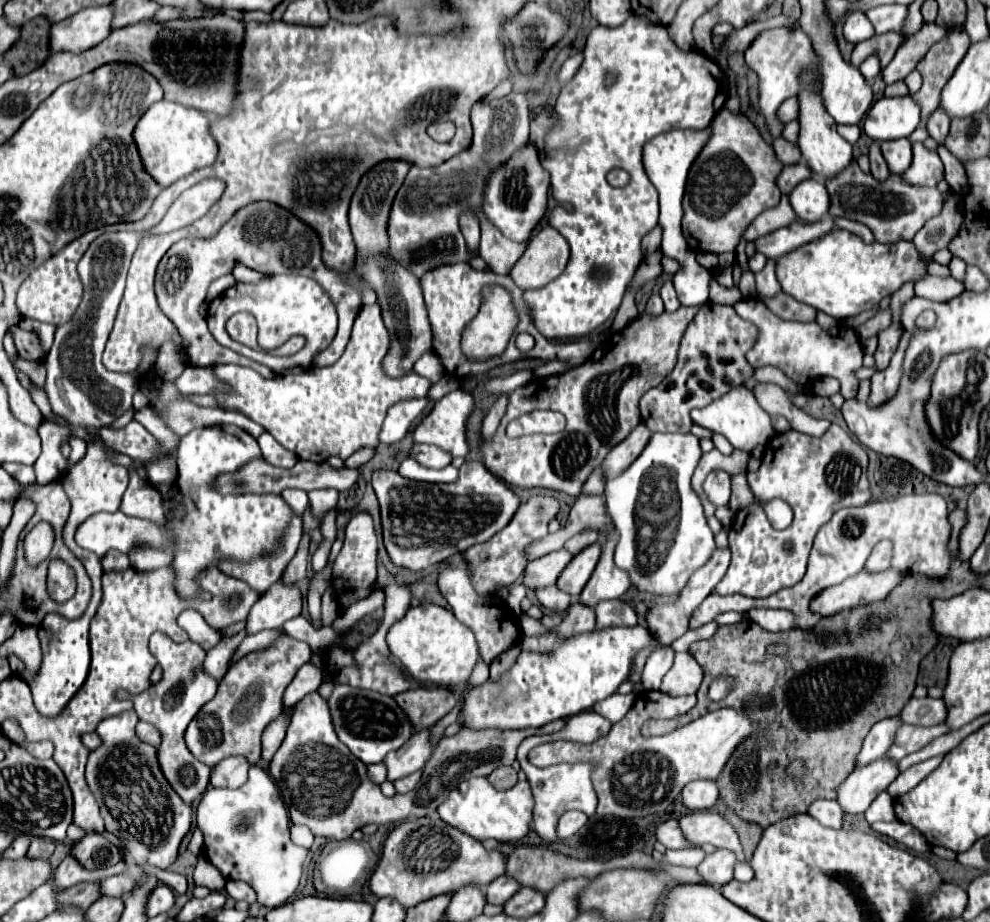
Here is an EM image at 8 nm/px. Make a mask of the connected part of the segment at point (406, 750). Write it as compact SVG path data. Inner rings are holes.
M431 727L413 733L411 739L401 749L385 757L383 763L387 765L387 779L395 781L409 773L421 771L429 761L433 749L435 749L435 743L431 739Z

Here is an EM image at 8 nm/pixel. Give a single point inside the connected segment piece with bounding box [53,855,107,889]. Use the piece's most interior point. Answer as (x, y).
(69, 872)

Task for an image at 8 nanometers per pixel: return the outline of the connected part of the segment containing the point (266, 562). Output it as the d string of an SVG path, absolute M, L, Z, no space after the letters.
M301 516L293 517L289 527L285 529L285 539L283 547L269 557L259 557L255 563L237 563L237 561L219 561L217 567L225 573L241 579L251 585L253 591L259 595L267 591L275 581L285 573L285 569L292 560L298 549L302 537L302 518Z

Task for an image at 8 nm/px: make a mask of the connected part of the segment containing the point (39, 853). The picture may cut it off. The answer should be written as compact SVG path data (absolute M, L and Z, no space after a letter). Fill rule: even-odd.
M33 837L31 847L27 851L27 857L51 857L55 849L55 843L45 837Z

